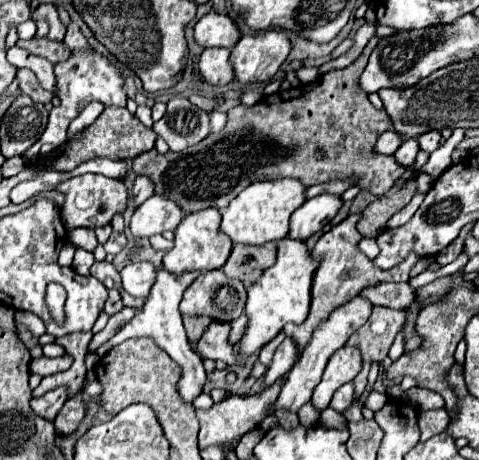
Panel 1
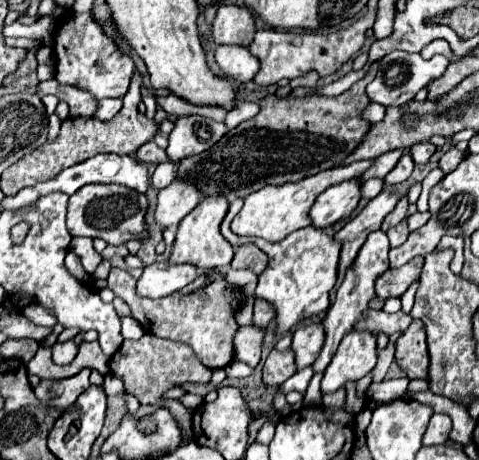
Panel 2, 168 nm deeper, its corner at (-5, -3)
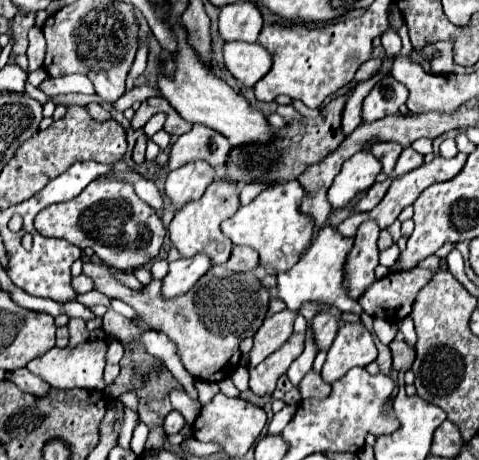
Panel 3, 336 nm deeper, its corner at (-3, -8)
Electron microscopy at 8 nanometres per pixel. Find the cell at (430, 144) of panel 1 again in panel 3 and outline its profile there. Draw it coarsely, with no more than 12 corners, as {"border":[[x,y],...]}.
{"border":[[405,148],[393,176],[403,176],[423,164],[423,154]]}

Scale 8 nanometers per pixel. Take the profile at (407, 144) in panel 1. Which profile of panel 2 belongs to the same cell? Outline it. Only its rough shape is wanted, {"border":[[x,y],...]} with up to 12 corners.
{"border":[[405,151],[397,167],[383,179],[387,185],[403,183],[411,171],[413,161]]}

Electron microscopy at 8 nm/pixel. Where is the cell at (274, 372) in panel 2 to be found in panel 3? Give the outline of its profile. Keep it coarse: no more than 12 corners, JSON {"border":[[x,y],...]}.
{"border":[[305,334],[291,338],[269,360],[251,368],[249,388],[273,394],[291,362],[305,348]]}

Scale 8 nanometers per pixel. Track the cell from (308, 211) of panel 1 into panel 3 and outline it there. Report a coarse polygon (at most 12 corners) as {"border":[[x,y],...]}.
{"border":[[369,150],[349,158],[327,192],[331,210],[367,192],[381,172]]}

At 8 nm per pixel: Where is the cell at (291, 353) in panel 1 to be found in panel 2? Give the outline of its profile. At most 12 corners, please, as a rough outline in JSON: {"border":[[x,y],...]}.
{"border":[[309,321],[293,333],[297,369],[315,363],[323,323]]}

